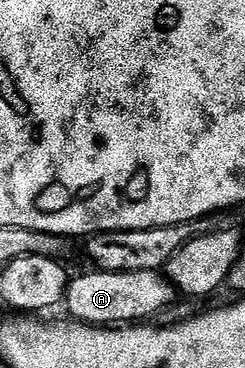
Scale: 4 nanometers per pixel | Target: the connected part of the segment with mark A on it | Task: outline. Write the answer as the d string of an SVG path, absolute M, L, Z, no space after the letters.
M91 270L71 281L66 297L67 315L82 324L97 326L128 326L133 322L148 322L159 317L165 308L177 303L175 285L163 271L102 272Z

